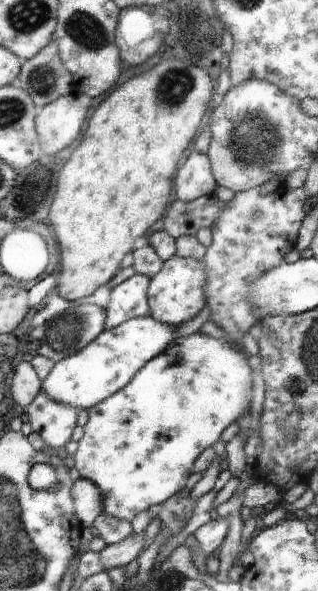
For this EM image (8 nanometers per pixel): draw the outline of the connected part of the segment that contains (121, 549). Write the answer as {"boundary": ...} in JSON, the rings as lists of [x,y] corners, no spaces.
{"boundary":[[[141,530],[141,532],[131,532],[123,542],[107,546],[101,552],[105,572],[109,572],[111,568],[119,568],[119,566],[125,568],[133,558],[139,556],[139,552],[145,546],[145,540],[147,540],[147,530]]]}

